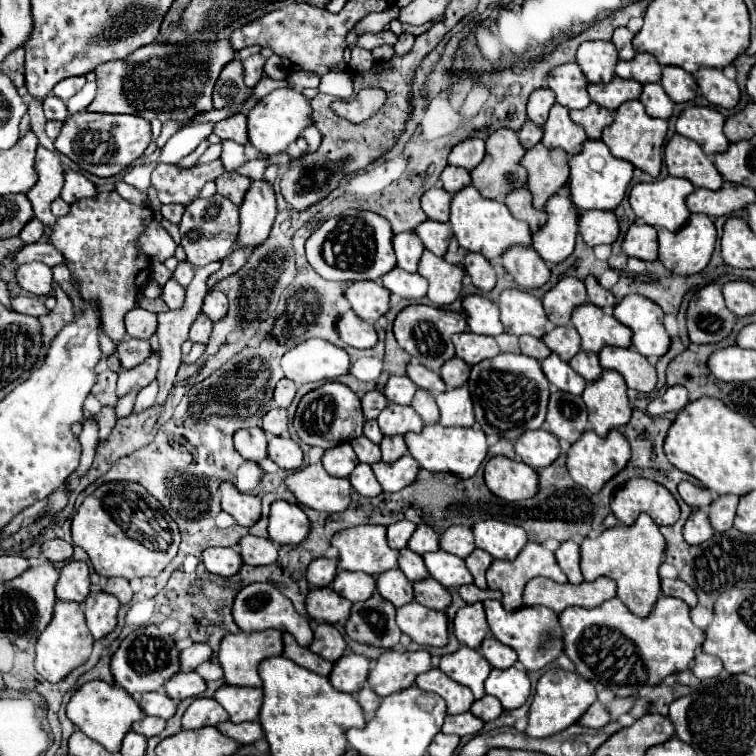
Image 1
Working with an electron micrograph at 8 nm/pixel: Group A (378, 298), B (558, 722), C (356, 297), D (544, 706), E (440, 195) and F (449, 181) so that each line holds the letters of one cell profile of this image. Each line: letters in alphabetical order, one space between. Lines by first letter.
A C
B D
E
F

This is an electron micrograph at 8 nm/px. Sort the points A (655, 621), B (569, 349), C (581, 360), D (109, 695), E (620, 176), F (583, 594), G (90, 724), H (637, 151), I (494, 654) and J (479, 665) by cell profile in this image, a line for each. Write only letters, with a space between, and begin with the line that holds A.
A
B
C
D G
E
F
H
I
J

